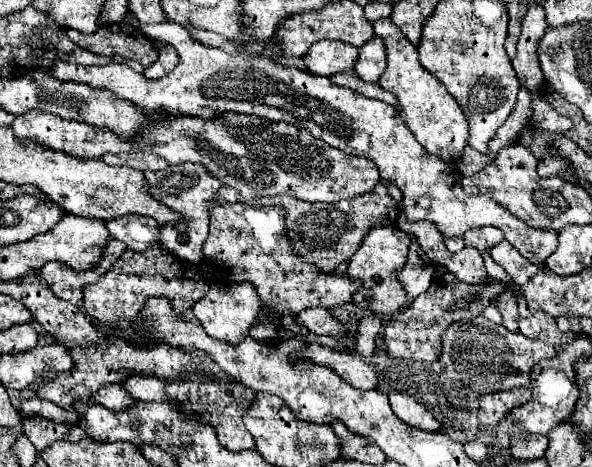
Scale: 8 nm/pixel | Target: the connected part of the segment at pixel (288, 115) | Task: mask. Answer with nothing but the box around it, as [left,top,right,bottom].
[51,22,559,266]

